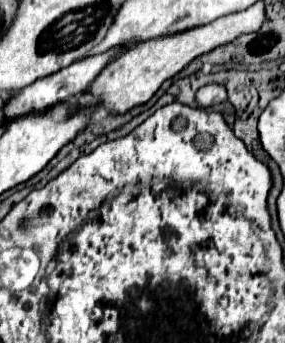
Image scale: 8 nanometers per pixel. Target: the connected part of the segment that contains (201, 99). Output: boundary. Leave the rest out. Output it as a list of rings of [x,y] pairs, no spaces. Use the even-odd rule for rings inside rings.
[[[207,84],[207,86],[199,88],[199,92],[197,92],[197,102],[203,108],[211,108],[211,106],[221,104],[225,100],[227,100],[227,90],[221,84]]]

